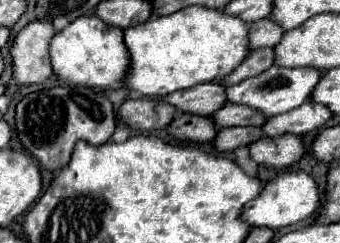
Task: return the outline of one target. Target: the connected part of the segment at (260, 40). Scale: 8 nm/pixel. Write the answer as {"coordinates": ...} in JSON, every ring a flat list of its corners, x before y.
{"coordinates":[[264,18,264,20,258,20,254,24,250,24,250,30,248,30,248,48,254,50,254,48,274,48,280,38,282,38,284,30,272,22,270,18]]}

